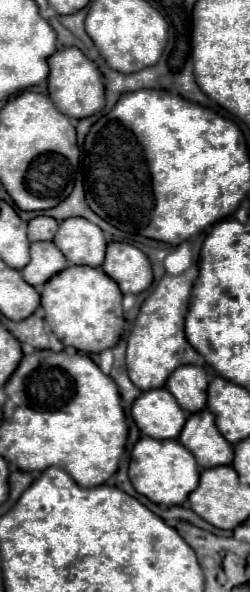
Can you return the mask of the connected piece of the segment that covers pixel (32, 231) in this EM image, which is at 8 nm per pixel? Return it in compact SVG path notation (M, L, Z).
M36 216L28 222L28 240L38 242L38 240L52 240L56 236L58 222L50 216Z

